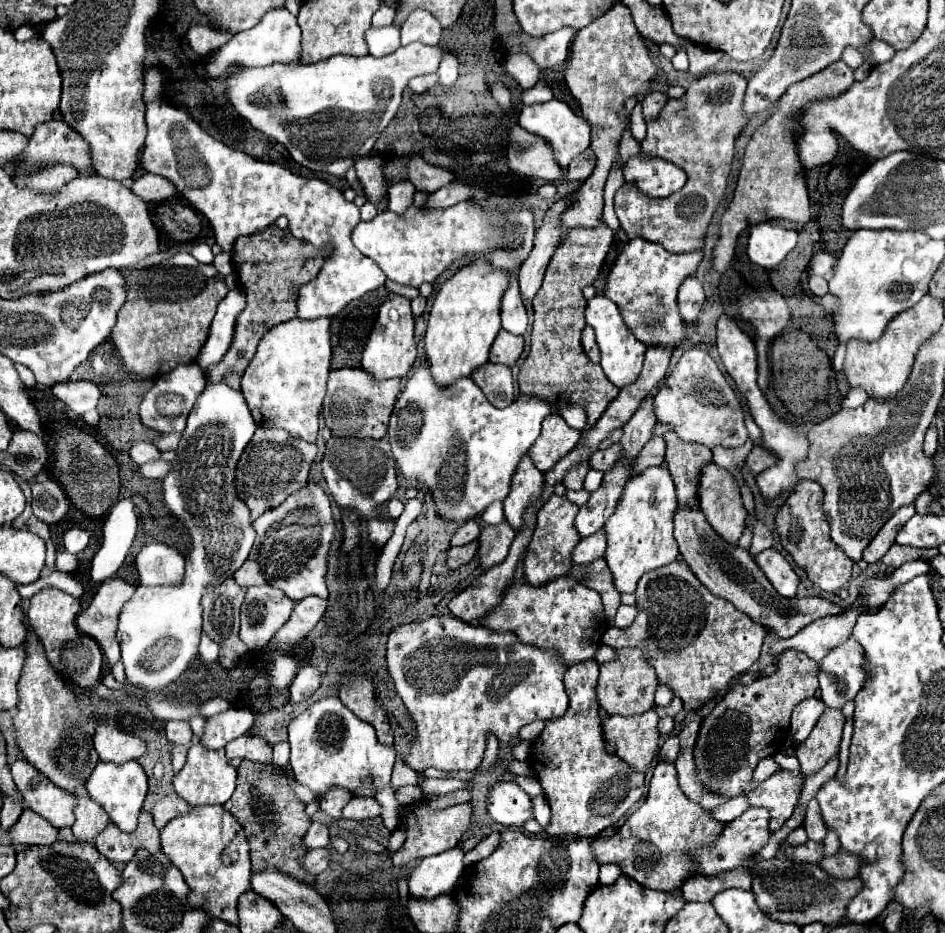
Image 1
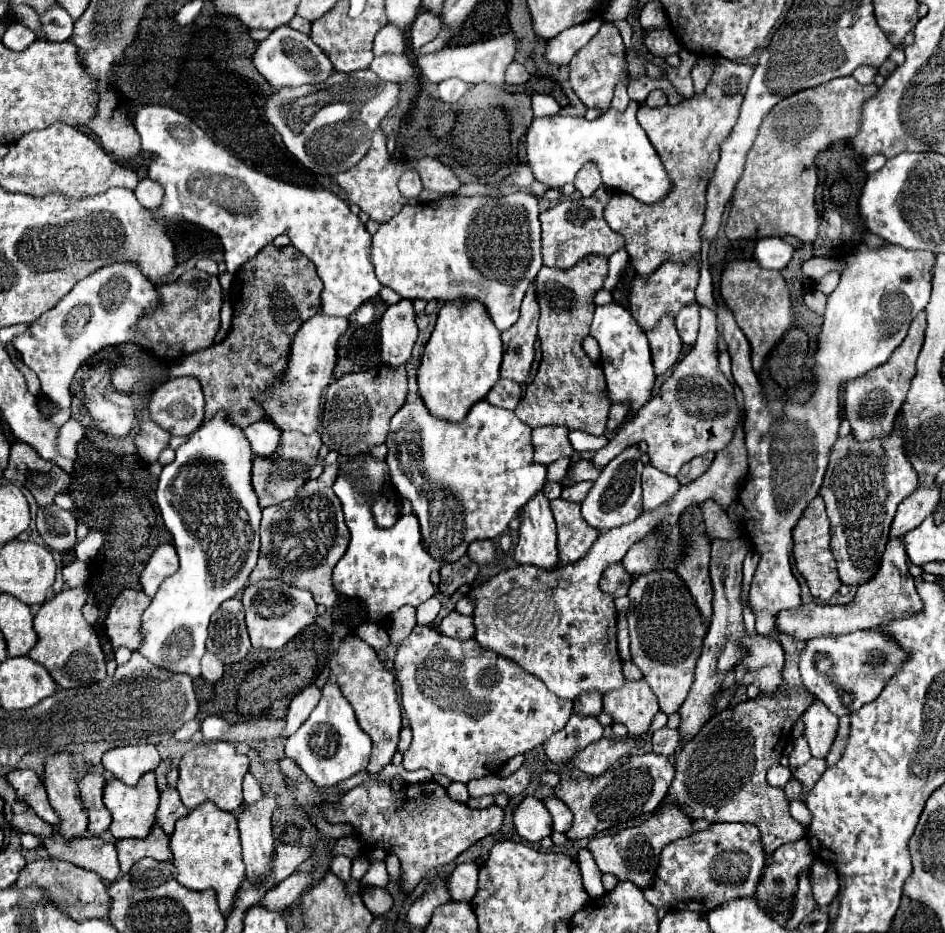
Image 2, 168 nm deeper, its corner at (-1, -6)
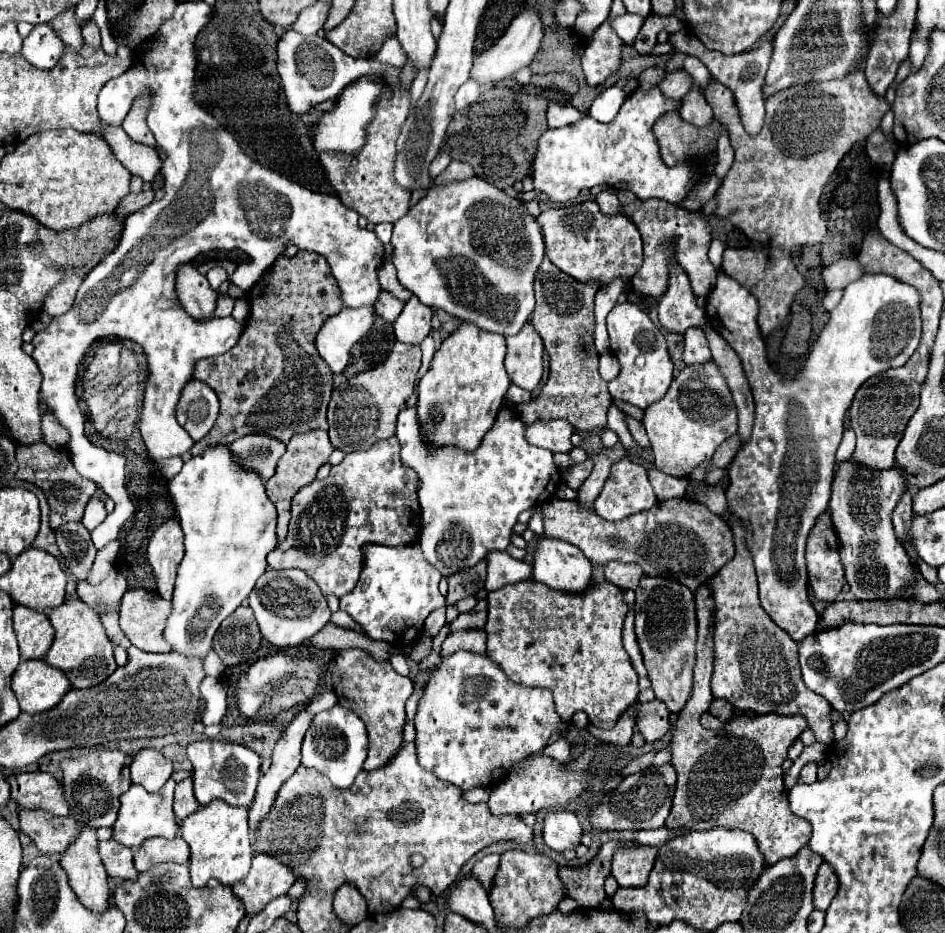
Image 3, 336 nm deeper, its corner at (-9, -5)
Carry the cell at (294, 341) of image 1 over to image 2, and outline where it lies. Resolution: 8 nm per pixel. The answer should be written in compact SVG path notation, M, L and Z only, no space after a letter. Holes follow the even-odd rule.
M317 313L305 321L291 341L291 351L283 375L273 381L271 387L257 395L257 401L263 405L267 419L279 431L301 431L315 433L321 425L321 397L333 377L333 367L337 359L335 343L339 335L347 329L349 319L345 317L327 317Z

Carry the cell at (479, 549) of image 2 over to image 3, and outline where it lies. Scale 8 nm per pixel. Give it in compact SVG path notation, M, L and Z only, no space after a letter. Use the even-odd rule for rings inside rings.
M493 552L487 556L487 590L499 590L507 584L517 584L533 578L533 566L511 558L507 552Z

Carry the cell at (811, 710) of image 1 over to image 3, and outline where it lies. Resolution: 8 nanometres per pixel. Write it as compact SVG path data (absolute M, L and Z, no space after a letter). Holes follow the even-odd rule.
M809 762L809 764L803 766L797 782L799 782L799 784L811 784L811 782L815 782L815 780L817 780L817 764L815 764L815 762Z

